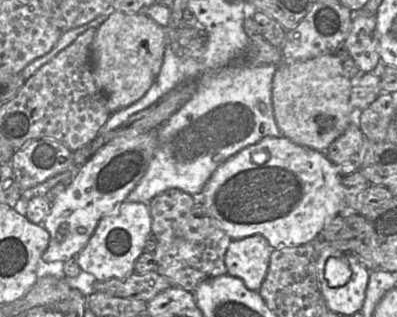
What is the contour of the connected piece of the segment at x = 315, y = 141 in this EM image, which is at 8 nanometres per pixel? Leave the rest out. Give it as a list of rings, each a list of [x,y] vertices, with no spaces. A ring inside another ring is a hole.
[[[333,54],[304,61],[283,61],[276,66],[272,81],[272,104],[277,127],[295,144],[326,152],[354,119],[350,93],[350,80],[342,62]]]

